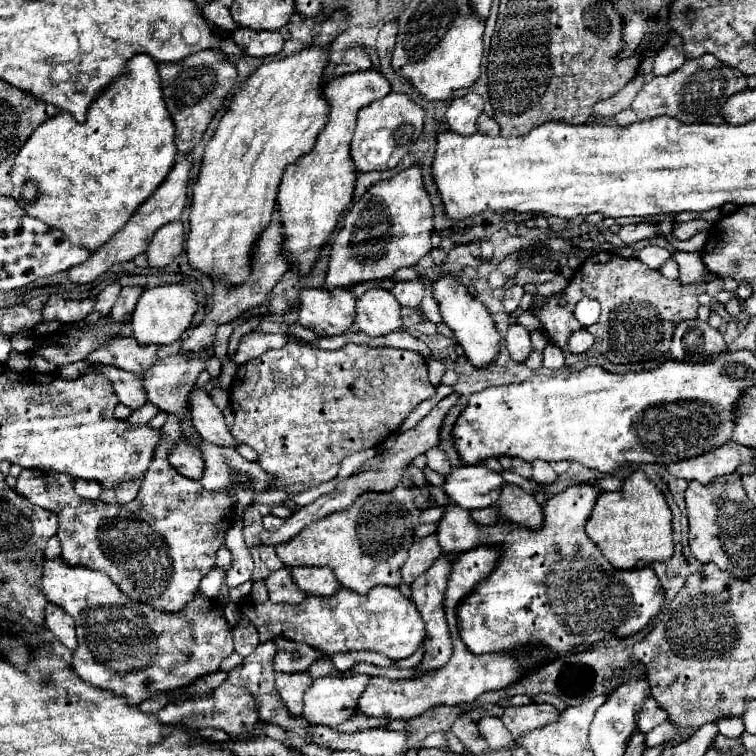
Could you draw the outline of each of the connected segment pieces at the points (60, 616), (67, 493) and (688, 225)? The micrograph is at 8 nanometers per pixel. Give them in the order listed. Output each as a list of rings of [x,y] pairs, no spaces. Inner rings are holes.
[[[47,604],[45,606],[45,626],[55,634],[57,640],[61,640],[69,650],[77,648],[77,640],[75,640],[75,622],[73,618],[59,606],[55,604]]]
[[[167,416],[165,426],[161,428],[161,440],[157,444],[149,466],[145,472],[141,490],[137,498],[125,506],[121,504],[105,504],[101,500],[81,500],[73,492],[73,482],[55,482],[55,476],[47,476],[39,470],[23,470],[17,476],[15,490],[25,496],[29,502],[51,510],[59,518],[59,532],[61,540],[61,558],[71,566],[87,566],[93,570],[107,572],[109,578],[129,596],[151,604],[155,610],[179,612],[197,592],[201,578],[215,566],[215,552],[223,546],[223,522],[225,530],[233,522],[233,504],[227,492],[211,492],[201,486],[199,480],[189,480],[181,476],[169,464],[169,452],[175,448],[181,436],[179,420],[175,416]]]
[[[689,220],[689,222],[675,222],[673,224],[673,238],[677,240],[689,240],[691,236],[695,236],[699,230],[709,230],[711,224],[705,220]]]

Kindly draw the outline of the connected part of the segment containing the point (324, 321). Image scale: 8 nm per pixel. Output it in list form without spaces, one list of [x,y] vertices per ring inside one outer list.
[[[309,288],[299,292],[297,324],[319,336],[343,334],[355,322],[355,298],[347,288],[329,292],[327,288]]]

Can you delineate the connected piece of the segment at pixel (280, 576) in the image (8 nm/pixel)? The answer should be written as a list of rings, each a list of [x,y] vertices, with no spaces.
[[[285,568],[273,572],[267,580],[265,586],[269,590],[269,598],[273,602],[285,602],[285,604],[299,604],[307,594],[301,592],[301,588],[297,588],[291,578],[289,572]]]

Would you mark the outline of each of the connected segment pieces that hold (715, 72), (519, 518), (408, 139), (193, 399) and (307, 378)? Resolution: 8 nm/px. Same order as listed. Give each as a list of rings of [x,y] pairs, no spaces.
[[[705,54],[695,60],[687,60],[677,72],[671,72],[667,76],[653,76],[651,82],[647,82],[637,98],[633,100],[633,106],[619,112],[615,116],[615,122],[619,126],[629,126],[633,122],[657,118],[657,116],[671,116],[679,122],[693,124],[693,122],[705,122],[709,116],[715,116],[721,112],[725,102],[735,94],[747,88],[745,74],[739,70],[723,64],[711,54]]]
[[[505,484],[497,506],[499,506],[499,512],[511,522],[517,522],[529,528],[539,528],[543,524],[541,506],[529,492],[521,490],[521,486]]]
[[[387,94],[381,100],[375,100],[359,110],[357,128],[351,140],[351,158],[359,172],[369,170],[389,170],[391,156],[393,166],[411,150],[423,130],[423,108],[413,104],[405,94]]]
[[[193,386],[189,396],[189,412],[191,422],[195,430],[201,434],[201,438],[219,444],[219,446],[237,446],[239,442],[231,436],[231,432],[225,426],[221,410],[213,404],[207,390],[201,386]]]
[[[291,338],[283,348],[279,350],[267,350],[265,354],[261,354],[259,358],[253,358],[245,364],[239,366],[237,376],[235,376],[235,386],[233,392],[229,392],[231,398],[231,406],[233,406],[233,416],[235,416],[235,424],[231,428],[233,436],[237,436],[239,442],[251,446],[257,452],[257,464],[261,468],[265,468],[265,472],[269,472],[269,476],[273,476],[273,488],[271,490],[281,490],[287,494],[299,494],[303,490],[309,490],[313,486],[319,486],[323,482],[329,482],[337,476],[339,464],[345,456],[357,452],[357,450],[367,450],[367,448],[377,448],[385,436],[391,436],[393,432],[397,432],[397,428],[401,426],[401,422],[415,410],[415,406],[427,398],[431,398],[435,394],[435,386],[429,382],[427,378],[427,362],[421,354],[413,352],[413,350],[395,350],[395,348],[371,348],[371,346],[361,346],[361,344],[345,344],[339,350],[321,350],[315,348],[311,344],[305,342],[297,342],[295,338]]]

